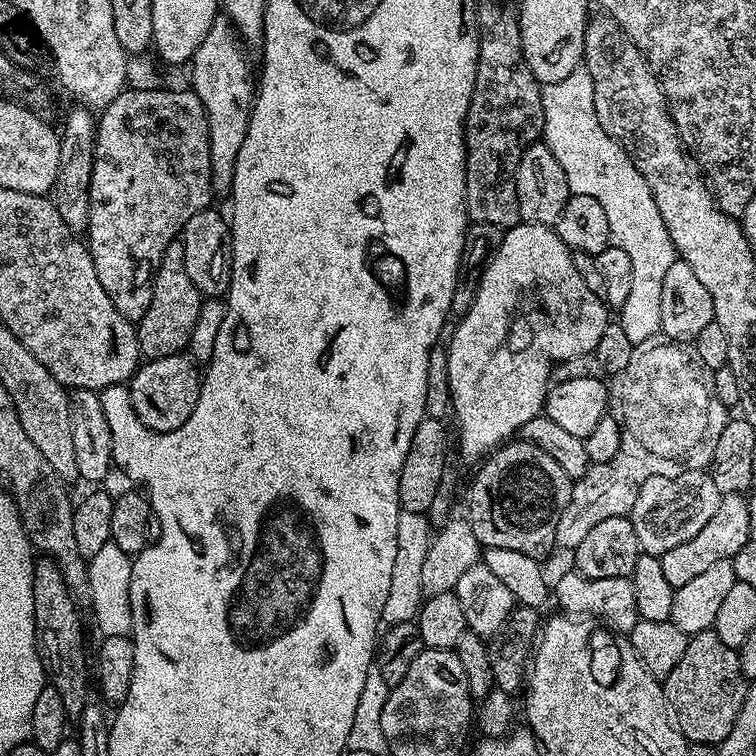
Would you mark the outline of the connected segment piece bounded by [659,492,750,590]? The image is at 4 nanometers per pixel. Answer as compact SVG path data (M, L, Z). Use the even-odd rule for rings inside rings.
M739 492L721 495L718 510L714 510L710 522L706 522L706 526L702 526L702 530L698 530L698 534L694 534L690 542L682 542L682 546L674 550L666 550L666 554L659 557L666 582L670 582L673 590L686 586L686 582L691 582L692 579L698 578L698 574L710 570L714 562L731 560L738 554L738 550L742 550L742 546L748 544L750 517L746 511L747 505L747 499Z

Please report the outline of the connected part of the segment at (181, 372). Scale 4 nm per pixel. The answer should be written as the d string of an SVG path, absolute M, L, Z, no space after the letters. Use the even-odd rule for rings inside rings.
M188 354L141 363L127 385L127 390L136 416L146 427L155 432L178 430L178 426L182 426L182 422L186 422L186 418L194 414L202 379L201 369L198 370L195 366L197 367L193 357Z

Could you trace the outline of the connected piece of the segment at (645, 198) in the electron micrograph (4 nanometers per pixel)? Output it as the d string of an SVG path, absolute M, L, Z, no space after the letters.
M578 67L567 78L562 78L562 82L543 85L540 97L544 115L542 143L550 150L550 154L554 154L554 158L558 158L558 166L562 166L562 174L566 174L569 193L573 196L586 194L586 198L595 198L600 203L602 210L606 210L606 222L610 222L612 244L626 250L626 255L630 257L634 283L626 302L618 309L618 323L622 330L626 330L626 338L630 338L632 344L661 335L662 282L666 279L666 270L670 270L678 257L676 247L670 242L666 222L662 222L662 214L658 214L658 202L654 202L650 186L646 186L646 178L638 174L624 147L610 134L606 134L606 130L602 130L602 122L598 122L598 114L594 110L594 82L587 68Z

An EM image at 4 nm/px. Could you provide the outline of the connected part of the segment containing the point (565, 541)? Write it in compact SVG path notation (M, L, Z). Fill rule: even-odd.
M592 464L588 473L572 485L572 493L566 502L566 510L558 518L558 530L556 531L556 548L568 548L575 550L578 542L598 526L598 522L606 522L606 518L618 518L628 516L634 506L634 498L638 498L638 490L642 486L642 478L632 476L620 476L620 472L608 472L604 464ZM616 476L616 480L612 480Z

